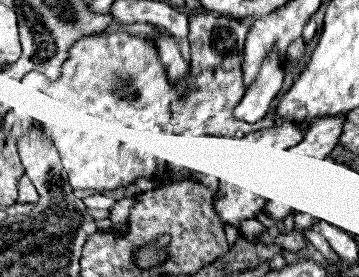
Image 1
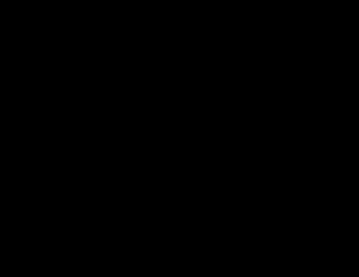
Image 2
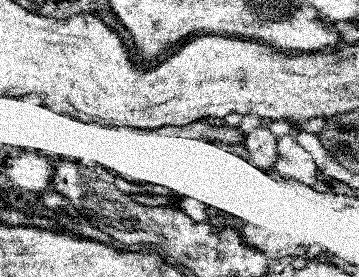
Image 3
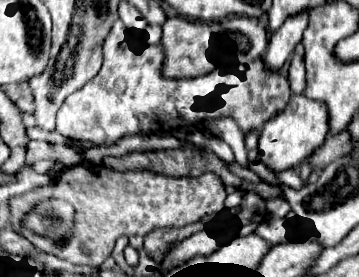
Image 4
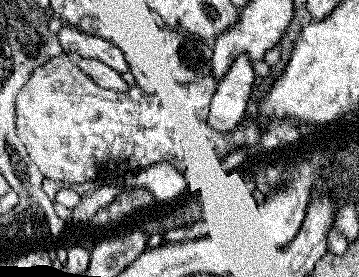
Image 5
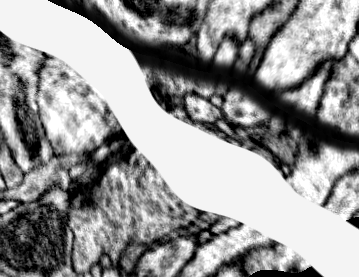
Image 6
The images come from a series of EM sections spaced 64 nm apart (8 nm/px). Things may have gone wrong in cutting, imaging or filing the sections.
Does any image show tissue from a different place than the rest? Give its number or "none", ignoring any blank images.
3

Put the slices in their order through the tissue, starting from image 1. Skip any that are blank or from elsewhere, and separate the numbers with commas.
1, 5, 6, 4

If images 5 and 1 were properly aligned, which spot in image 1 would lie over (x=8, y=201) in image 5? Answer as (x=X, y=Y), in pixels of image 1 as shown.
(x=33, y=204)

